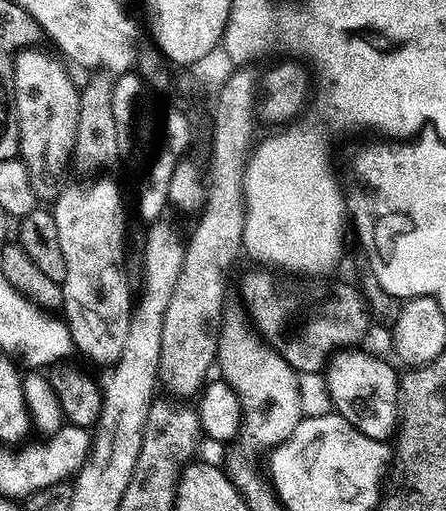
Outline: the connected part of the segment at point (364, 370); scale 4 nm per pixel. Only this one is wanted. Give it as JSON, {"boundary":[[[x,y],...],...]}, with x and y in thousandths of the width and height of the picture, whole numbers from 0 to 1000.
{"boundary":[[[776,679],[747,689],[726,722],[729,751],[738,757],[744,796],[787,834],[796,834],[823,857],[857,865],[883,851],[895,830],[895,728],[863,705],[827,689],[800,689],[798,679]]]}

